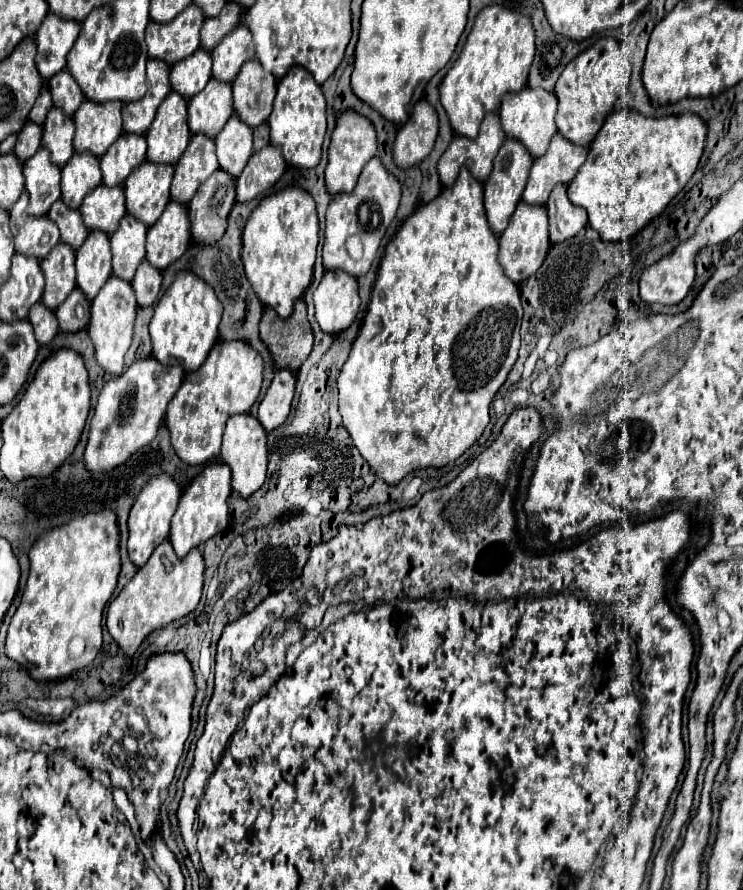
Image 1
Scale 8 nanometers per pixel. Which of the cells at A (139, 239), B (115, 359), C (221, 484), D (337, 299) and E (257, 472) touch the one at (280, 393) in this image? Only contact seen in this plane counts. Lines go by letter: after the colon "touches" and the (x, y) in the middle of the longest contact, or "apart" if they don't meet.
A: apart
B: apart
C: apart
D: apart
E: touches (261, 425)

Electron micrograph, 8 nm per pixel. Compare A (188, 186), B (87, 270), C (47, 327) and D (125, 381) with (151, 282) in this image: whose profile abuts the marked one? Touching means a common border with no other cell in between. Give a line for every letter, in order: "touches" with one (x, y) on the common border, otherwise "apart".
A: apart
B: apart
C: apart
D: apart

